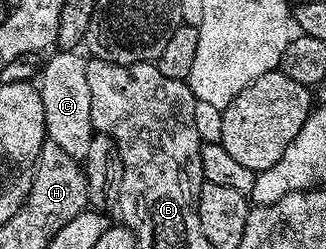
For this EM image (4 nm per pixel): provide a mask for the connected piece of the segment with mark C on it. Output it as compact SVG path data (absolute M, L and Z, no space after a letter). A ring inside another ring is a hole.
M78 51L51 52L41 66L37 86L44 103L48 140L56 143L60 151L68 151L68 155L76 159L85 159L88 155L88 143L92 143L95 131L92 123L92 91L88 91L87 58L80 54Z

